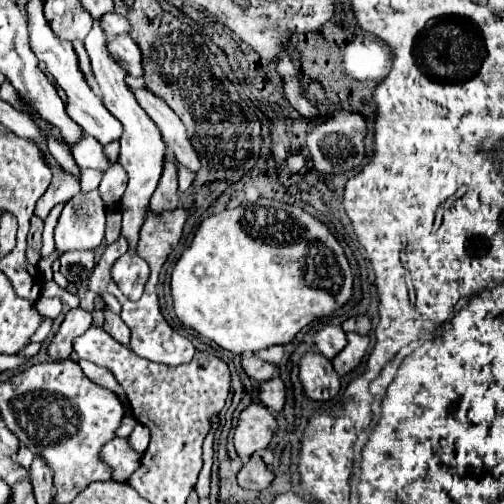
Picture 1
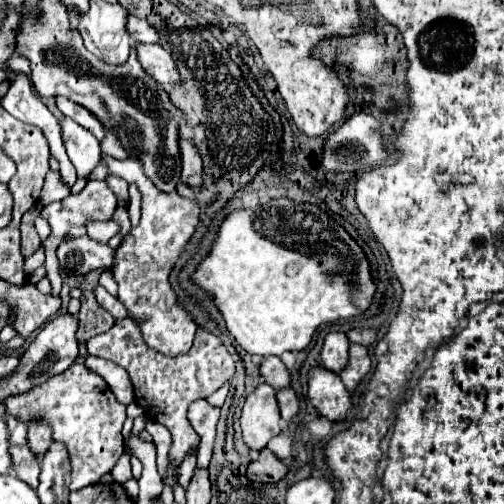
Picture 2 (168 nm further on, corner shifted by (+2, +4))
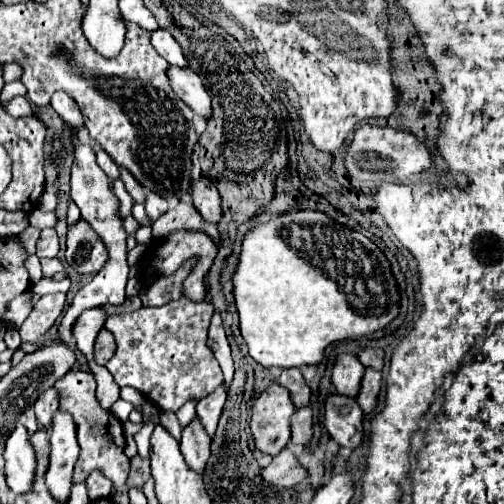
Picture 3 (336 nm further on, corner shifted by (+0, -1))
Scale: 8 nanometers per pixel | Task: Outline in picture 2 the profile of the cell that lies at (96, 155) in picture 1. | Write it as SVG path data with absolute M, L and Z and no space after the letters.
M103 154L101 164L109 168L109 174L121 176L127 182L135 182L141 192L141 222L137 228L131 228L127 236L123 236L119 248L115 250L113 264L109 266L109 272L119 284L119 298L125 304L129 316L139 324L141 336L149 348L165 356L187 354L193 346L197 326L189 314L177 306L175 294L169 286L169 272L199 222L199 206L195 200L157 190L143 174L139 160L117 160Z

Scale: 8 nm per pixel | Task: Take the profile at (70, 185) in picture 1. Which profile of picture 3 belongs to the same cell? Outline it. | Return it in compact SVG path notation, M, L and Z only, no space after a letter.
M43 229L41 237L37 241L37 257L47 257L53 259L59 253L59 237L55 229Z

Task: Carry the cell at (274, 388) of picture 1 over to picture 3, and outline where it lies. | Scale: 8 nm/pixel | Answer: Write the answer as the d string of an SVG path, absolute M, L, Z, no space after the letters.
M303 407L291 419L291 443L307 447L313 437L313 413L309 407Z

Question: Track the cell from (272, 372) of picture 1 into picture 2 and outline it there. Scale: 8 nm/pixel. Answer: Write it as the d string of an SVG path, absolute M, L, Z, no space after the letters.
M267 356L263 360L263 364L259 366L259 372L261 372L263 380L269 386L273 386L275 390L289 386L289 372L287 372L285 364L277 356Z

